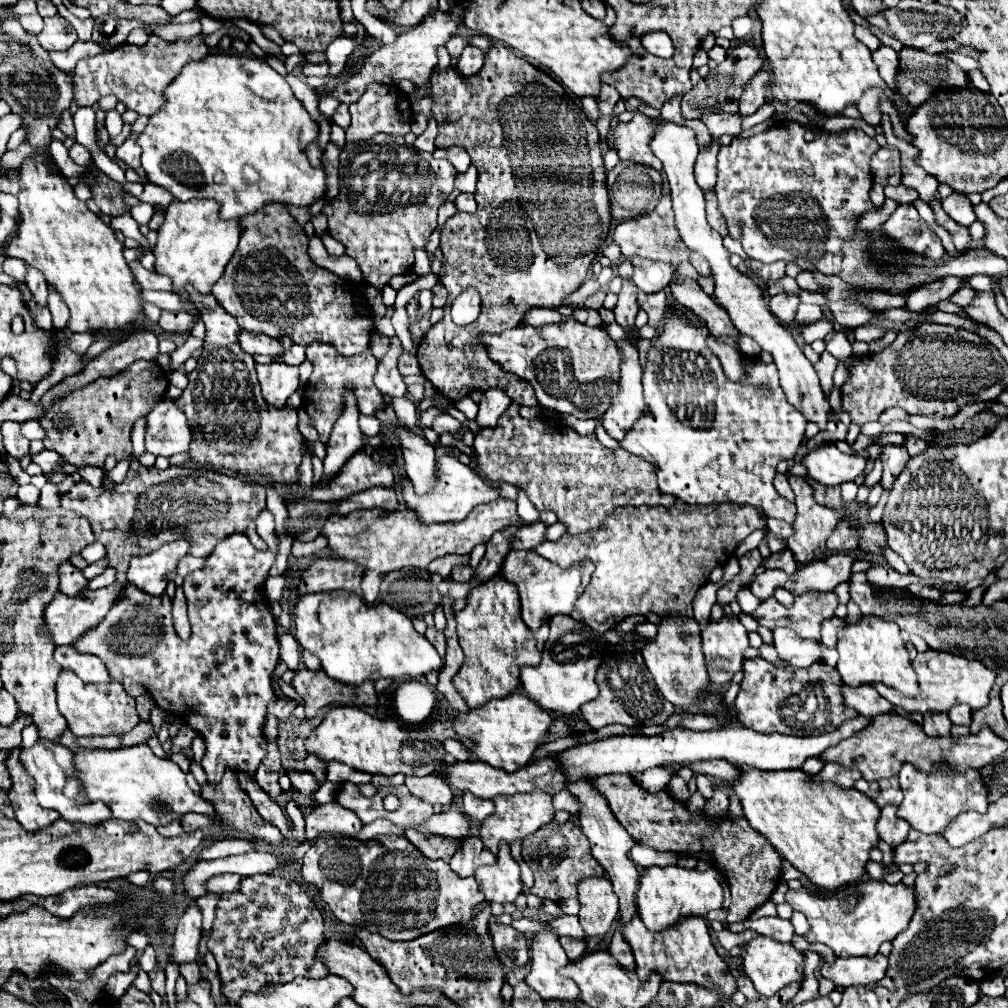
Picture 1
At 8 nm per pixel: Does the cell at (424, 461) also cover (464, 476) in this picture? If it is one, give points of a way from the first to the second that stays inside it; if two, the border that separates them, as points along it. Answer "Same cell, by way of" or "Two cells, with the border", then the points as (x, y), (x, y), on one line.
Two cells, with the border (404, 475), (406, 477), (409, 477), (410, 483), (412, 483), (415, 494), (417, 494), (417, 496), (429, 495), (437, 487), (438, 484), (438, 458)

